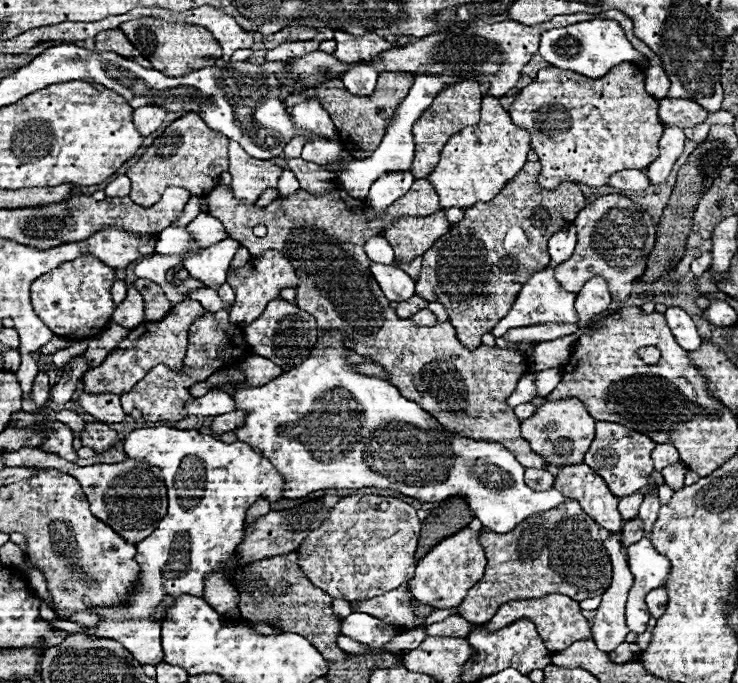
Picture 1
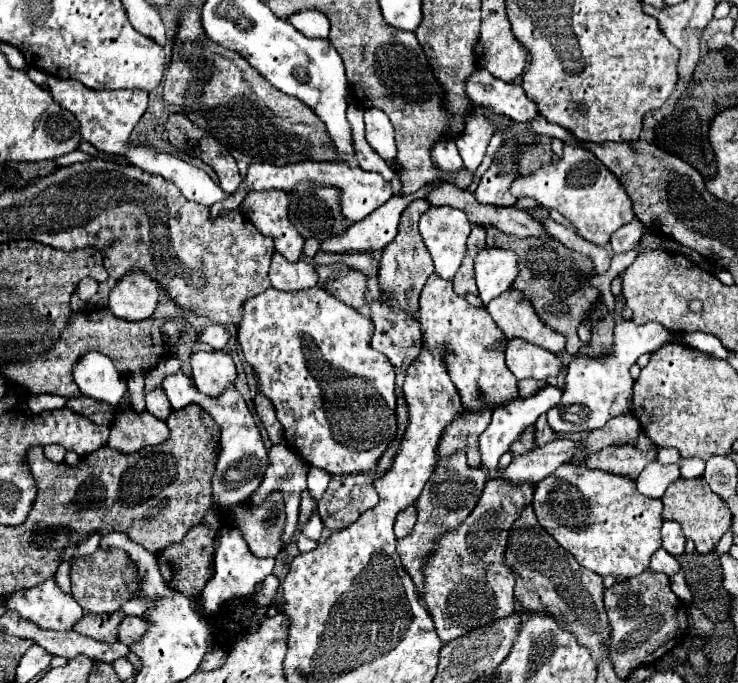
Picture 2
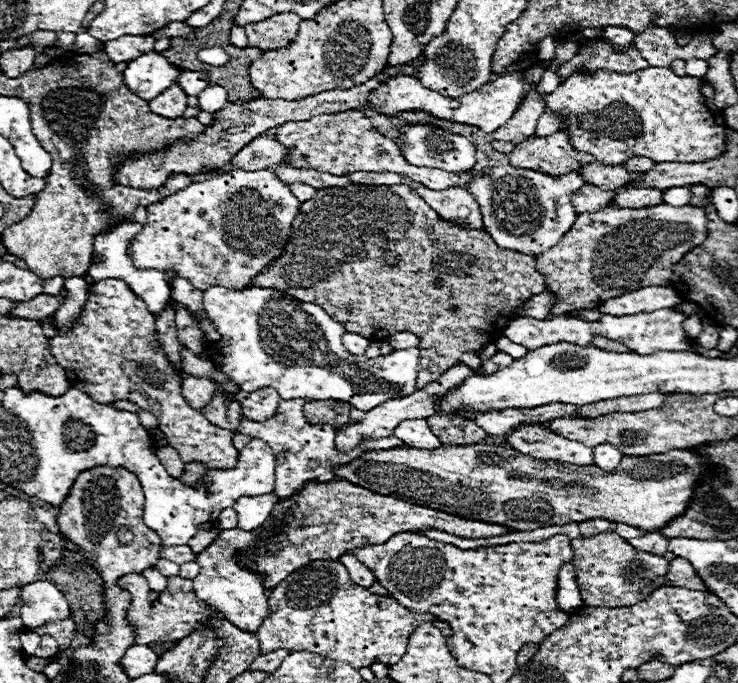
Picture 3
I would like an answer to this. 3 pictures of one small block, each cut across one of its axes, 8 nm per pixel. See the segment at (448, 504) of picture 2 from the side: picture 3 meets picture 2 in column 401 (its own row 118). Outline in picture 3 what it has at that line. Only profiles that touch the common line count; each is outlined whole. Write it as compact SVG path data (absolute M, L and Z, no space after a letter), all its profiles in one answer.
M544 112L540 118L538 118L538 126L536 126L536 132L534 134L554 134L558 130L558 124L560 118L552 112Z

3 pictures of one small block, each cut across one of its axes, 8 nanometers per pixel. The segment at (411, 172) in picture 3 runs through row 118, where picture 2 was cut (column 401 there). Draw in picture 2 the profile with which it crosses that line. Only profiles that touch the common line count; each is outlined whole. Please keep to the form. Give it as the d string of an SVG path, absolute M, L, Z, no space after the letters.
M378 294L370 304L370 318L376 326L372 348L388 356L398 370L406 370L424 346L420 322L416 314L396 312L388 300L388 294Z

